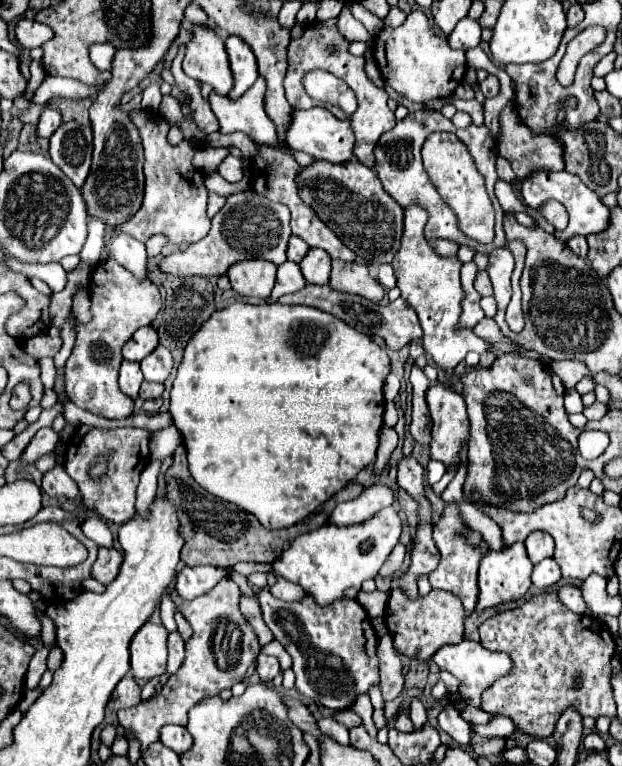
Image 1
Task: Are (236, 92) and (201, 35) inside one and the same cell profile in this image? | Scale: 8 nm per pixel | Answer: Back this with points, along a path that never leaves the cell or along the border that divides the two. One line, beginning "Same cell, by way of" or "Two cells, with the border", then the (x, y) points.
Two cells, with the border (224, 38), (225, 49), (228, 53), (229, 63), (232, 70), (232, 76), (234, 79), (233, 88), (230, 90), (230, 93), (228, 95)

